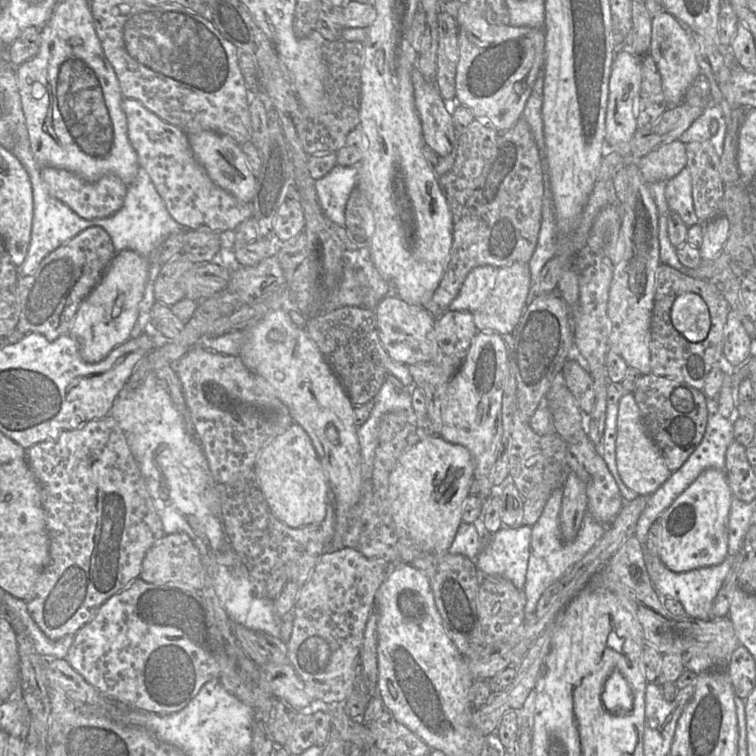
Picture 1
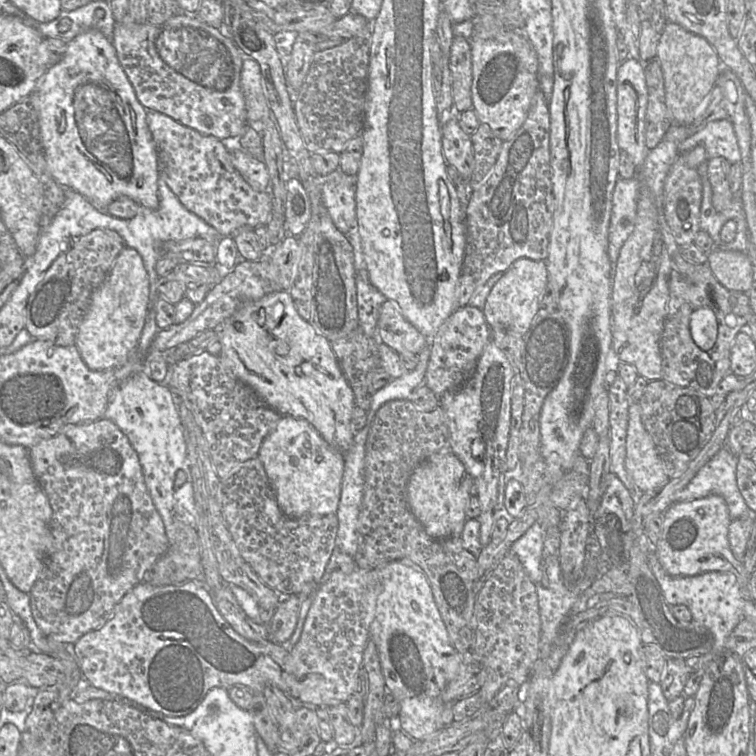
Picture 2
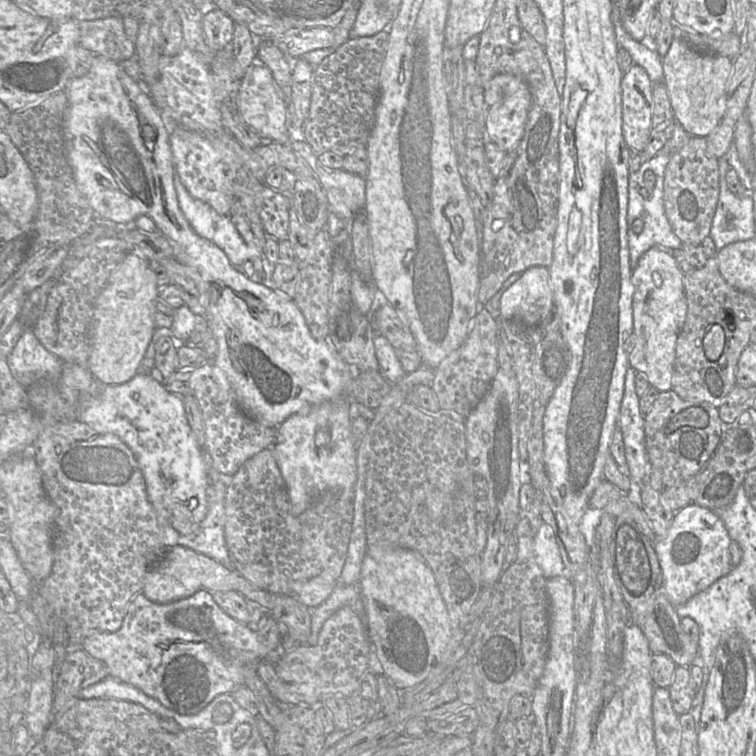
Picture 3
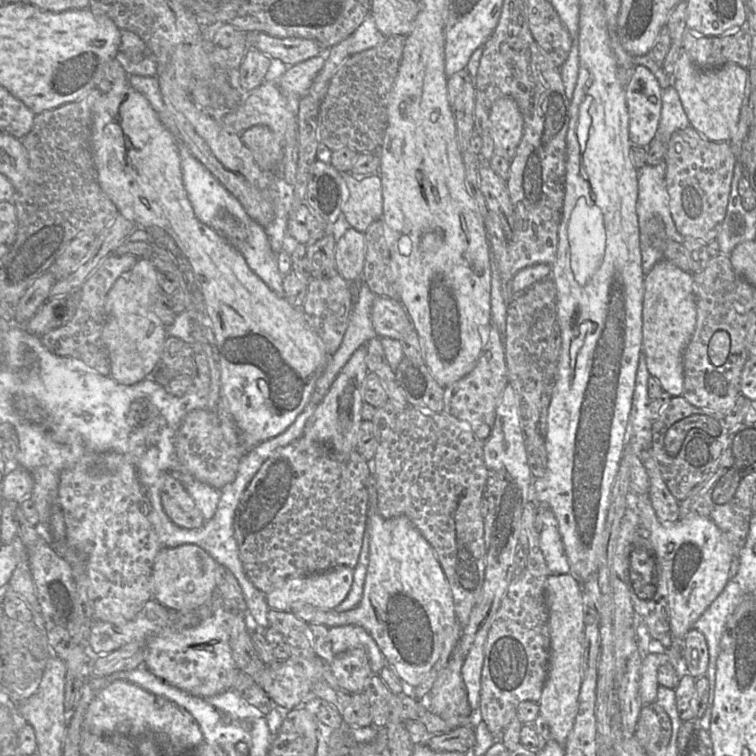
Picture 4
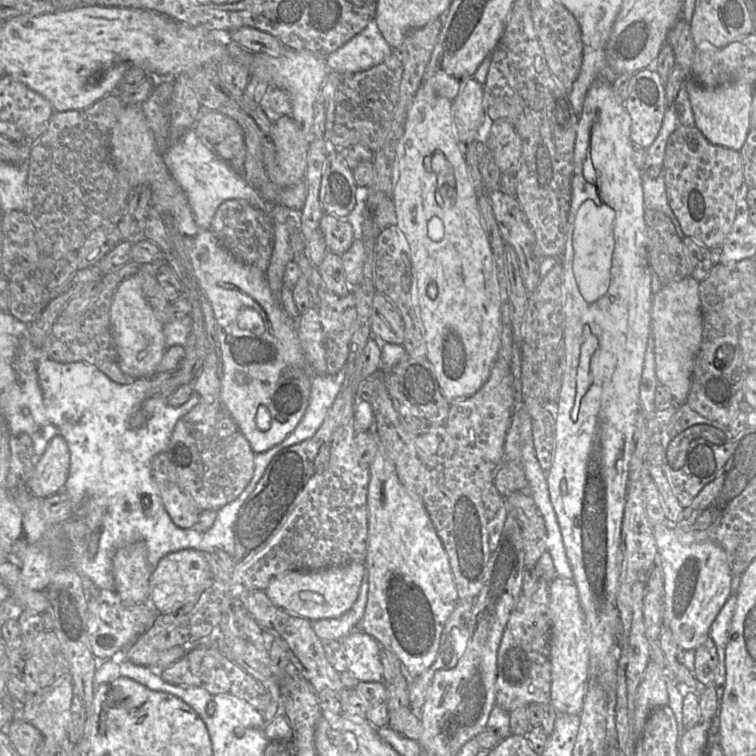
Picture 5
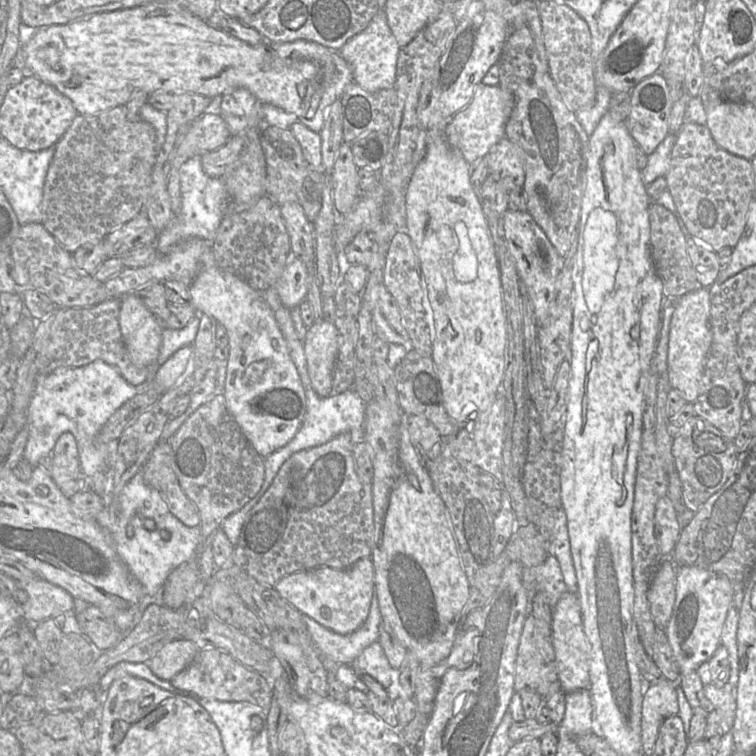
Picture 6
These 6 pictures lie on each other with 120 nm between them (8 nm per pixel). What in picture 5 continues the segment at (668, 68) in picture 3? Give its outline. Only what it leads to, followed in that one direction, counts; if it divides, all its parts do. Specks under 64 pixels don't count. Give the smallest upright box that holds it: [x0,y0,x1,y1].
[684,77,754,151]

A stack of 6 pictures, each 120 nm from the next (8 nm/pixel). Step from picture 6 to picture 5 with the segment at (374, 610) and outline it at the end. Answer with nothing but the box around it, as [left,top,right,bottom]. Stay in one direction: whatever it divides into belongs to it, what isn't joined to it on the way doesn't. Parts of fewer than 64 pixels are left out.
[311,572,369,640]

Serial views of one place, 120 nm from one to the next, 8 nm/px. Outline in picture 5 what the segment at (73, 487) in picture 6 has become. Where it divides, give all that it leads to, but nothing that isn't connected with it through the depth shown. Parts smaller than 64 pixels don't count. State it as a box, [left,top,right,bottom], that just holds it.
[26,436,70,497]

